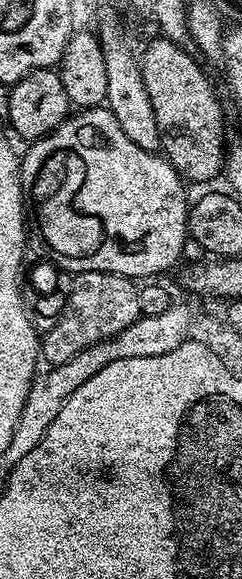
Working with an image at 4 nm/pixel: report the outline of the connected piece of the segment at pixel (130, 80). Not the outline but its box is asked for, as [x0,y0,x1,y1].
[99,19,162,151]

